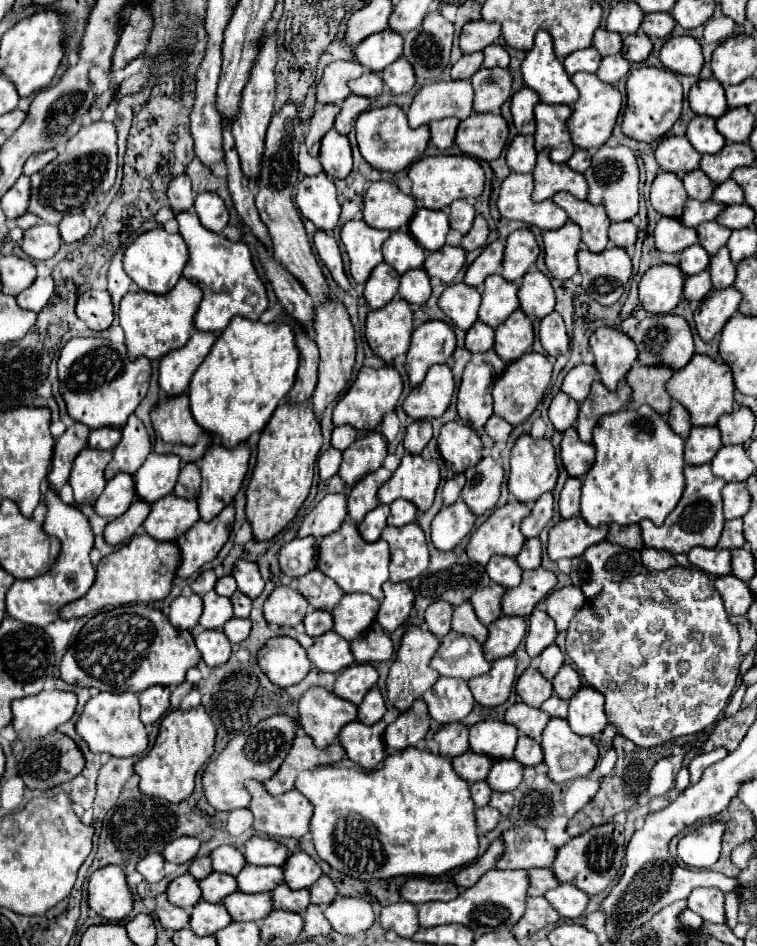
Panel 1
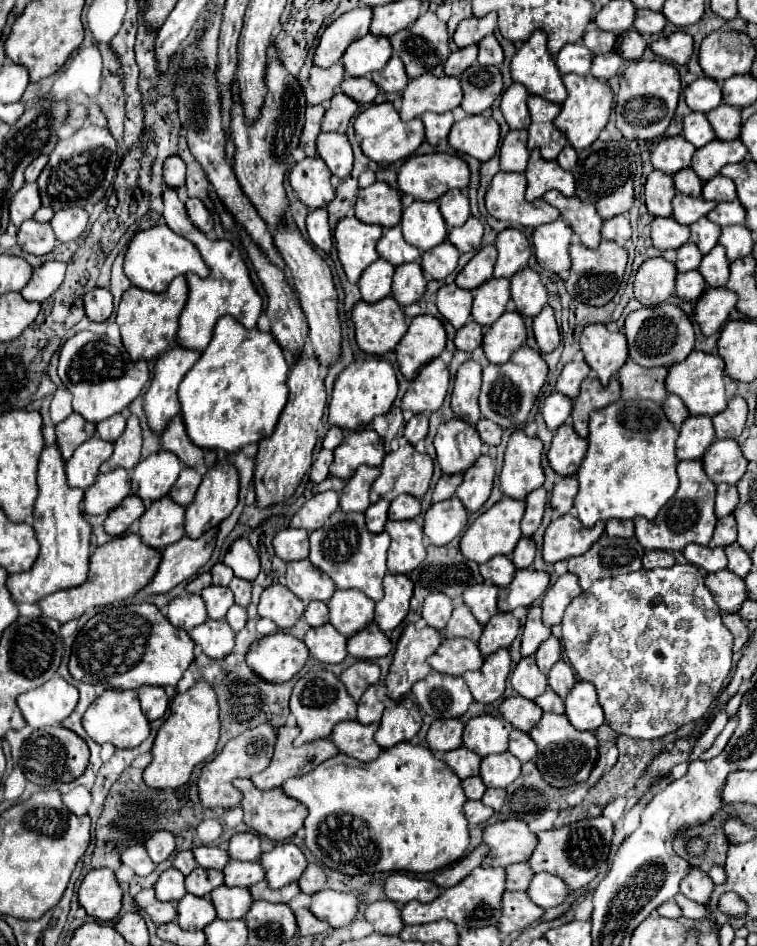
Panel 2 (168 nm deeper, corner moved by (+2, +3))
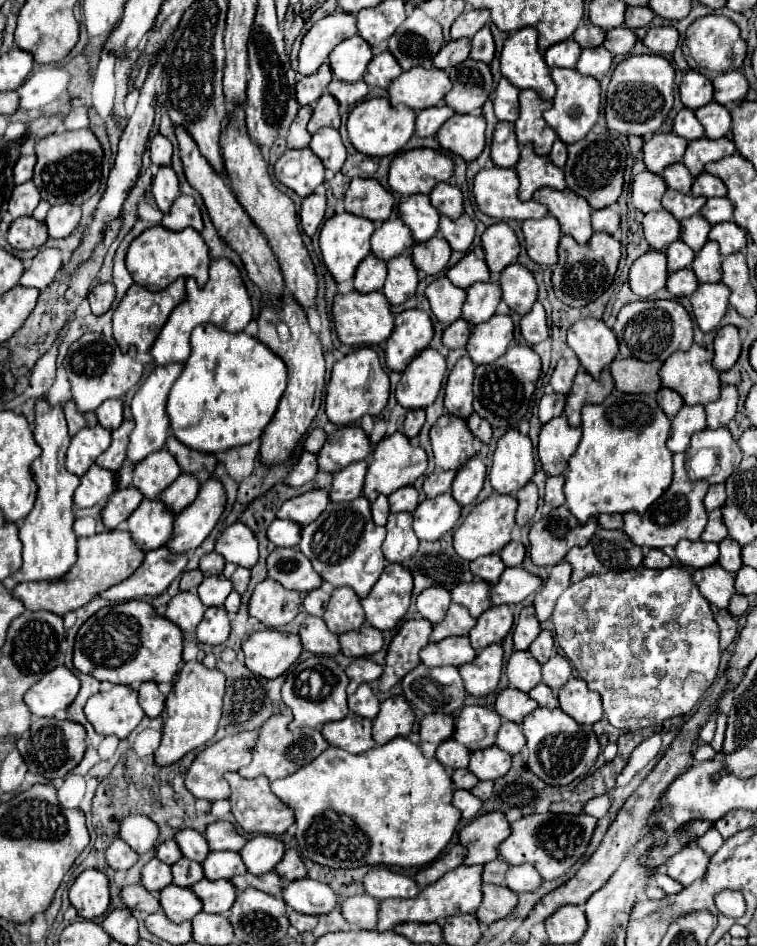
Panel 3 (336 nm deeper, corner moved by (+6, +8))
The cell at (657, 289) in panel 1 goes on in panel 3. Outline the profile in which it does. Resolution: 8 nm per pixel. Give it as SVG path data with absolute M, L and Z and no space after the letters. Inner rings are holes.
M650 250L640 256L630 268L630 288L640 298L654 296L660 288L666 286L666 278L666 256L656 250Z

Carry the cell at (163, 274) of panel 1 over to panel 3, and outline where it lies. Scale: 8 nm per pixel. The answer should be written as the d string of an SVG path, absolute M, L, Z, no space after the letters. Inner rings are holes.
M162 226L148 228L130 244L126 256L126 268L132 274L134 282L154 292L166 288L176 278L194 278L198 284L206 284L208 266L210 266L208 246L194 228L186 228L180 232L172 232Z

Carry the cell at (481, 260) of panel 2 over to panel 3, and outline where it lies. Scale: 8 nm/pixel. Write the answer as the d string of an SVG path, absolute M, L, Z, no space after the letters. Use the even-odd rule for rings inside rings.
M474 248L472 252L468 252L456 266L452 266L446 274L450 278L450 282L458 288L468 288L474 282L488 282L490 280L490 272L484 260L484 250L482 248Z

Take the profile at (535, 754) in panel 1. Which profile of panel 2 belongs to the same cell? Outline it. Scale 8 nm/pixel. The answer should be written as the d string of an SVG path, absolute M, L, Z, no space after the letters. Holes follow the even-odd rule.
M512 729L512 733L510 733L510 747L508 747L508 751L514 757L518 757L522 763L526 763L526 761L536 757L536 745L534 745L534 741L530 739L528 733L522 733L518 729Z

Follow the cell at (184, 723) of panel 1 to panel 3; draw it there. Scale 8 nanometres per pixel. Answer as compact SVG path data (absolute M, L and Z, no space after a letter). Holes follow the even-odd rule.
M190 660L182 664L178 678L174 680L172 692L166 696L166 712L168 720L164 722L164 736L154 752L156 764L168 766L180 760L190 750L204 746L208 740L214 738L218 720L222 714L222 698L226 690L226 676L216 668L206 668L198 660Z

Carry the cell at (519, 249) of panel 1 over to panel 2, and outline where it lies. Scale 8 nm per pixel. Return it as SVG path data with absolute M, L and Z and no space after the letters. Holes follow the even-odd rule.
M514 227L498 233L496 249L498 249L498 261L494 267L494 277L506 277L506 279L510 279L516 271L524 269L532 255L532 247L526 235Z

